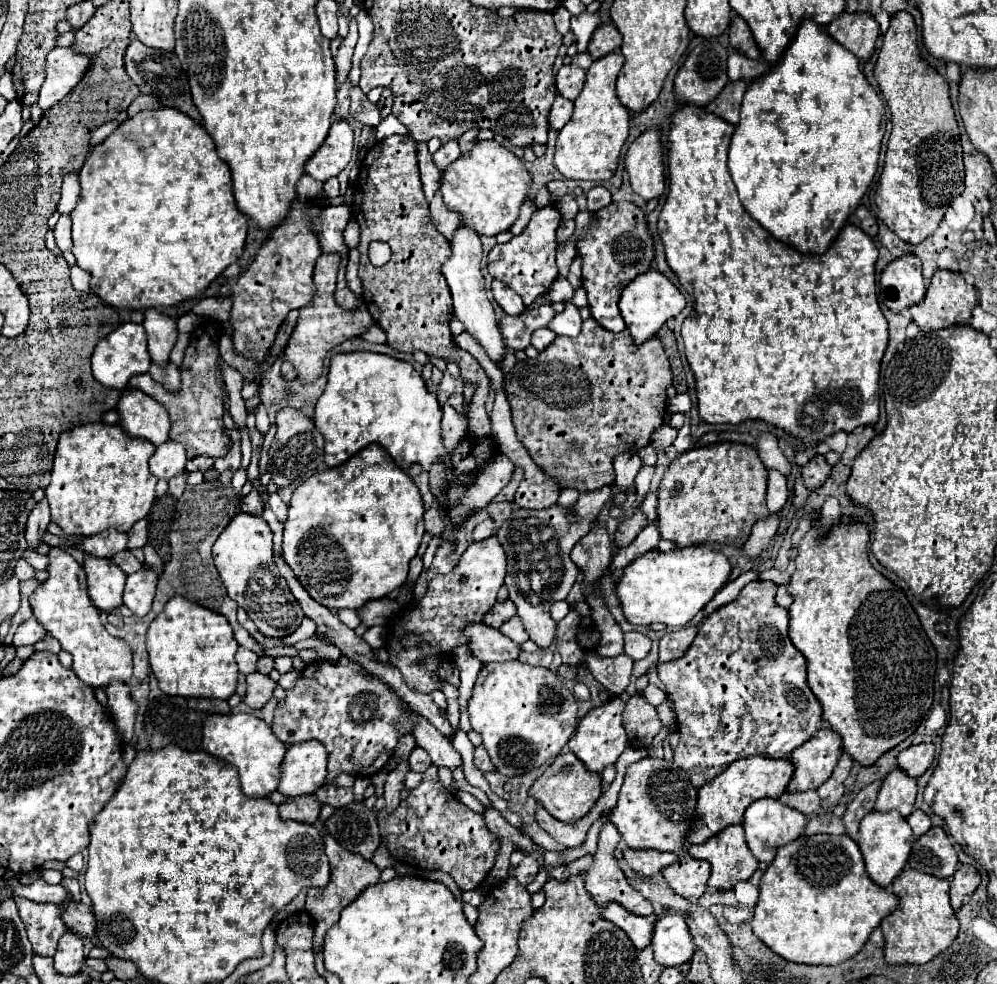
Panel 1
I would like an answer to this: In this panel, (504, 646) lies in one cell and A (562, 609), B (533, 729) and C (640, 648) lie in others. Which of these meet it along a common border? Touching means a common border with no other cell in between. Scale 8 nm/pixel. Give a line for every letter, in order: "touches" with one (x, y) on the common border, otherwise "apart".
A: apart
B: touches (507, 660)
C: apart

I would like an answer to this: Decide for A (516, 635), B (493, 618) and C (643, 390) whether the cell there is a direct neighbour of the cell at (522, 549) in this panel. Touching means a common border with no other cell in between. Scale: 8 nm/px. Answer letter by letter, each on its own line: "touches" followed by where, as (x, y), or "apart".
A: touches (523, 626)
B: touches (514, 605)
C: touches (595, 489)

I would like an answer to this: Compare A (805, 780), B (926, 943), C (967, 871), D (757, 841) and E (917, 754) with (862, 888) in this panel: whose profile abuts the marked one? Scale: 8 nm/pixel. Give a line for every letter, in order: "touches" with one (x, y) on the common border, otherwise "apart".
A: apart
B: touches (893, 909)
C: apart
D: touches (783, 845)
E: apart

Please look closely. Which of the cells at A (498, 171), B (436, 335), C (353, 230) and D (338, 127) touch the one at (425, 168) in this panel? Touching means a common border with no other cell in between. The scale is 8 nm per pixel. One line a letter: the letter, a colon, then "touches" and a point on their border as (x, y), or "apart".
A: touches (440, 180)
B: touches (419, 174)
C: apart
D: apart

